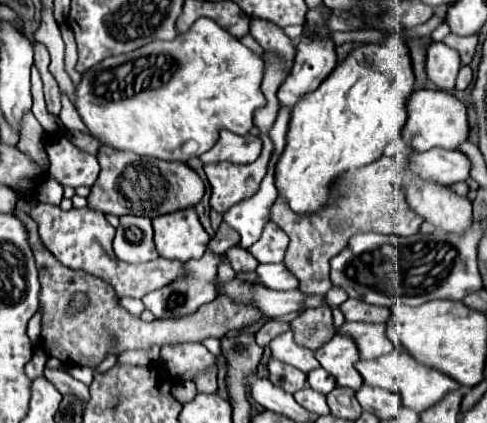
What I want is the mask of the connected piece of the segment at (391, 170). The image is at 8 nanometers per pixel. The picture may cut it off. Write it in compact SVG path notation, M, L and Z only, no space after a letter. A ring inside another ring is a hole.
M382 157L376 163L362 167L362 171L352 171L336 183L332 189L332 203L316 215L294 215L282 197L270 209L270 219L284 229L290 237L290 245L284 257L286 269L300 281L298 291L304 295L326 295L332 289L328 279L328 259L348 245L348 239L358 233L384 233L384 235L416 235L422 217L410 209L404 193L404 181L400 169L394 165L392 157Z

